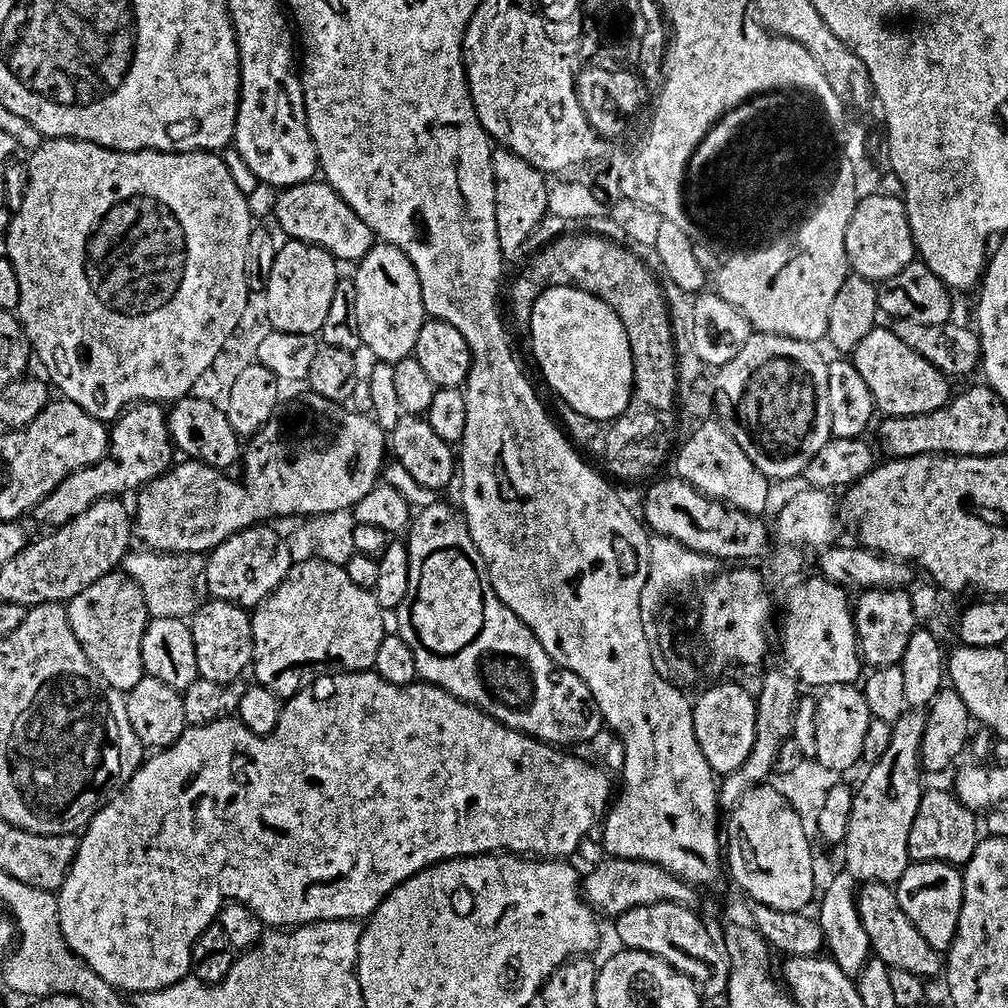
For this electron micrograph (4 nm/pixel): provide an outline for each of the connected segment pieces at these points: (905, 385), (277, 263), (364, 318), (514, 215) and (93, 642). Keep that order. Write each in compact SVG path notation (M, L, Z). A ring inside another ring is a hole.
M891 327L872 328L850 353L850 359L858 374L862 374L866 386L870 386L873 405L879 411L881 408L885 417L926 414L938 410L950 399L949 377L915 352L907 340L898 338Z
M288 240L281 243L276 249L276 257L269 274L268 285L265 286L262 299L264 308L268 311L268 320L273 329L290 334L319 333L322 321L326 319L326 309L330 307L330 297L334 294L334 286L338 279L336 273L338 261L326 250L313 244L304 244L301 240Z
M376 242L355 268L356 273L351 279L354 290L358 290L358 334L361 345L365 349L368 347L380 362L395 362L413 355L418 330L422 330L426 313L418 274L410 258L406 258L398 246Z
M497 147L492 154L492 177L494 178L494 214L498 230L498 246L505 258L512 258L516 251L524 248L530 230L538 226L542 217L548 215L548 189L545 173L526 163L518 154Z
M123 571L107 572L98 582L86 586L73 600L67 601L68 621L74 630L74 638L82 646L86 658L98 670L98 674L111 688L116 688L122 694L127 694L131 688L138 686L138 682L146 674L142 666L142 634L150 619L148 607L140 587L125 576Z

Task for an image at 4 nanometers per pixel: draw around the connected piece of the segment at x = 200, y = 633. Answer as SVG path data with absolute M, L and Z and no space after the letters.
M205 599L190 617L194 654L198 657L199 679L218 682L221 686L249 671L252 663L252 617L245 609L225 600Z

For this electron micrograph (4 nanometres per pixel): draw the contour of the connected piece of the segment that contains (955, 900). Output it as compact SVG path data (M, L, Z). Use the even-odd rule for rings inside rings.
M921 860L909 863L902 878L894 885L898 906L902 906L902 914L910 918L914 930L918 930L918 934L922 934L926 942L930 942L933 950L941 954L947 953L952 939L956 937L958 914L962 910L963 889L964 877L957 865Z

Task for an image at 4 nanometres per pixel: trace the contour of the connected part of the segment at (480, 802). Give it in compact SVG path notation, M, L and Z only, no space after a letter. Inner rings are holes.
M372 670L333 671L315 677L311 684L283 701L280 721L269 736L255 736L236 718L221 718L208 724L185 727L182 735L170 747L153 751L138 766L138 770L134 770L123 788L88 819L79 833L70 870L55 897L58 922L66 946L90 970L94 970L98 978L119 988L124 994L162 990L184 979L192 966L192 947L196 945L196 939L202 930L206 930L206 926L219 917L226 901L245 904L254 910L254 914L258 914L266 926L299 926L313 924L316 920L367 918L406 878L439 860L485 854L519 854L529 858L571 857L580 839L595 824L597 827L609 807L609 773L603 767L595 763L587 764L571 756L568 753L571 751L541 744L525 732L515 732L500 724L493 716L487 716L482 710L454 698L433 684L391 684Z

